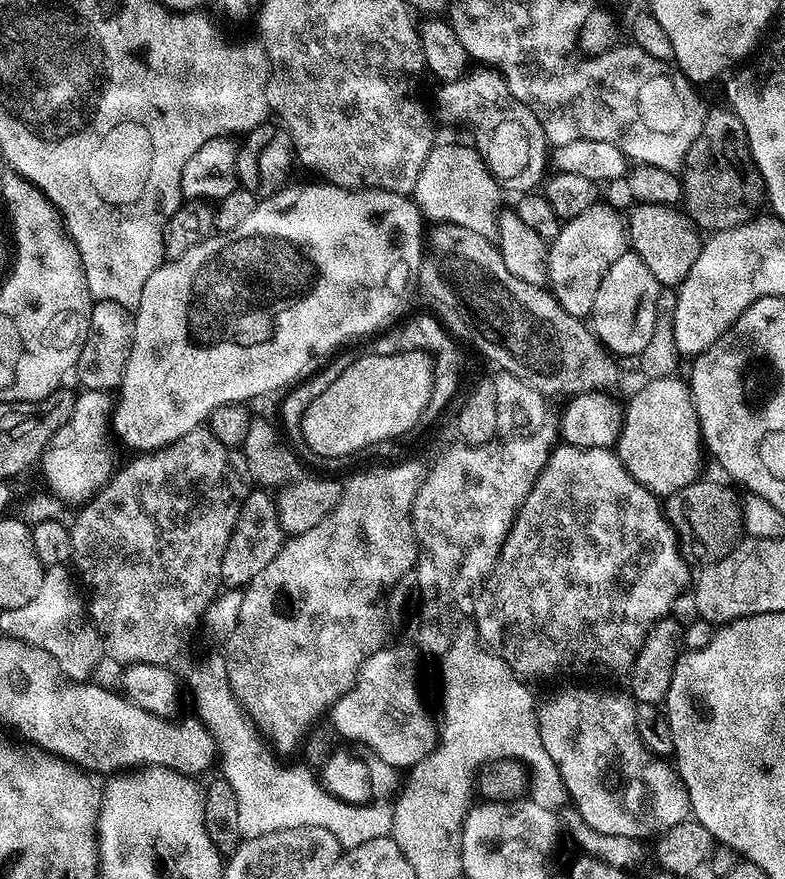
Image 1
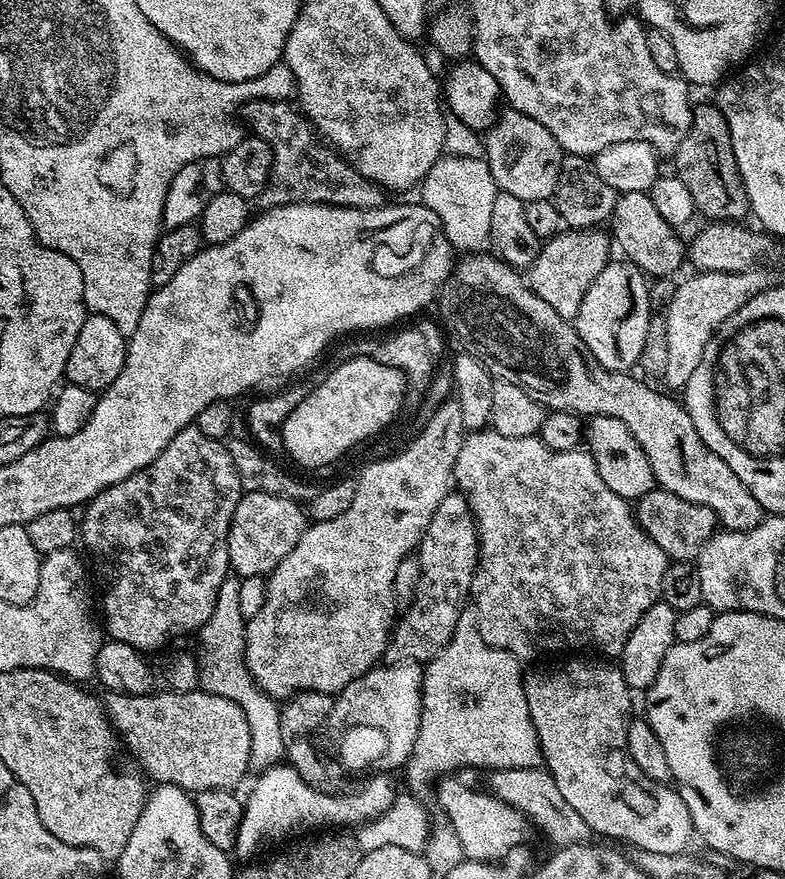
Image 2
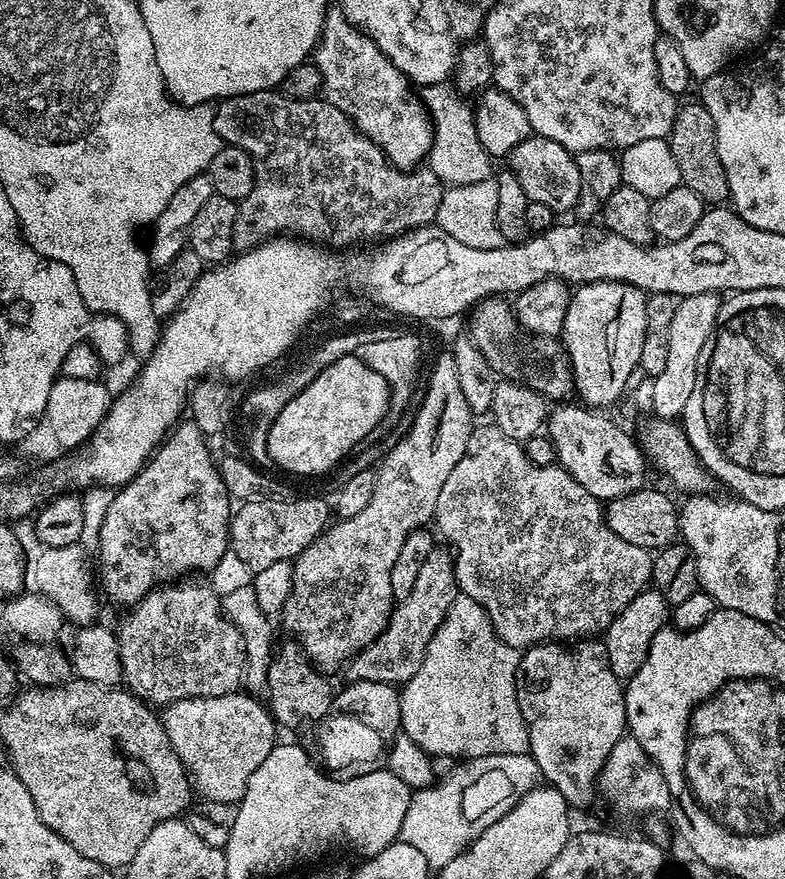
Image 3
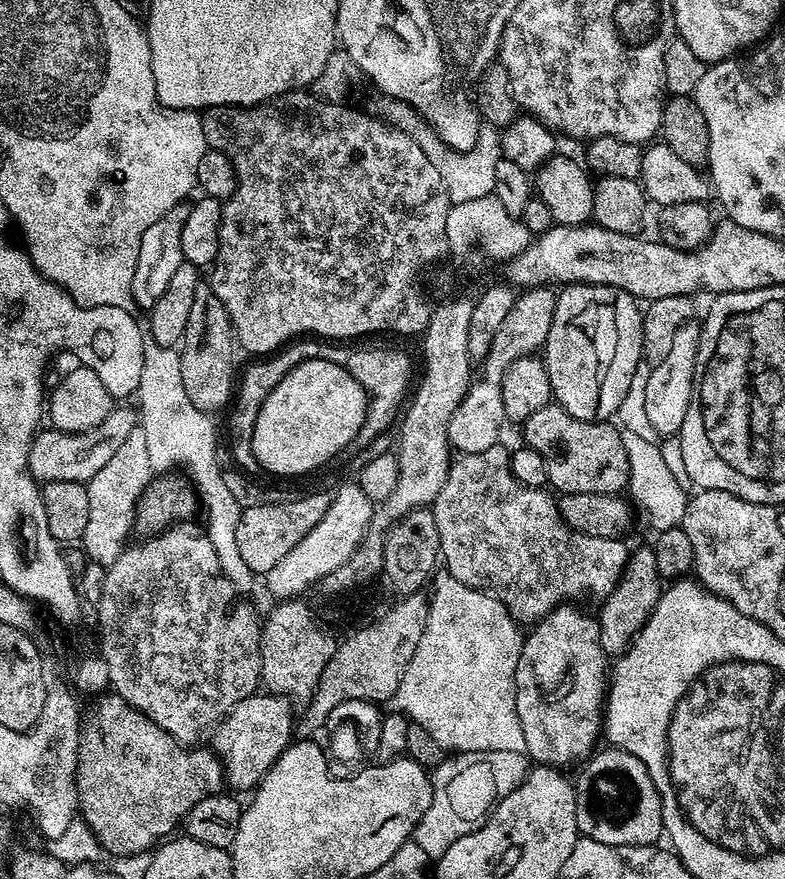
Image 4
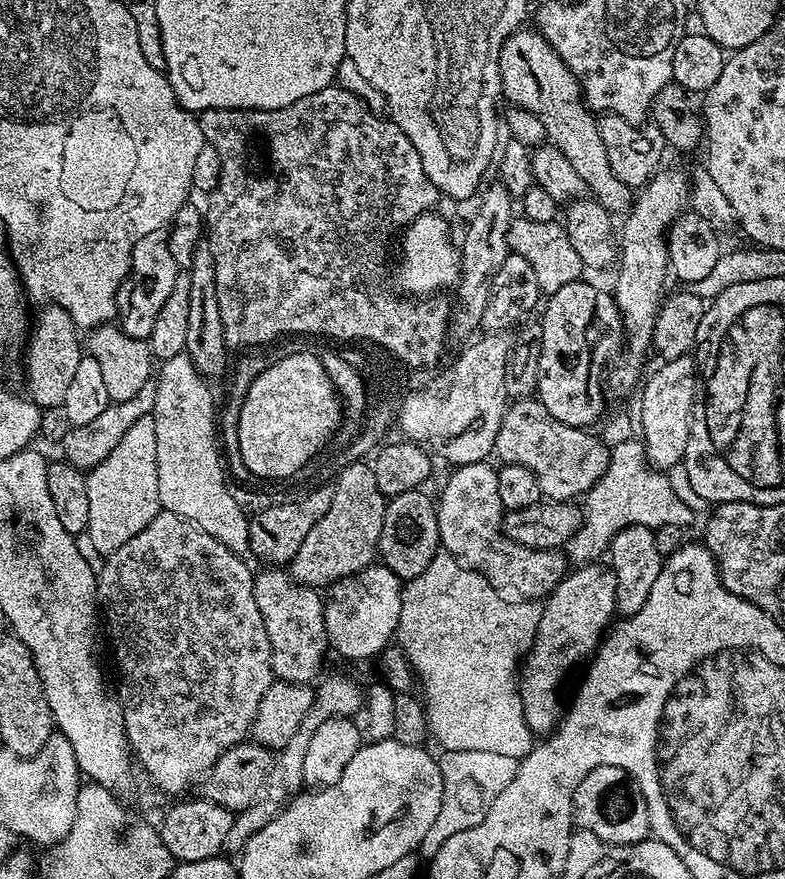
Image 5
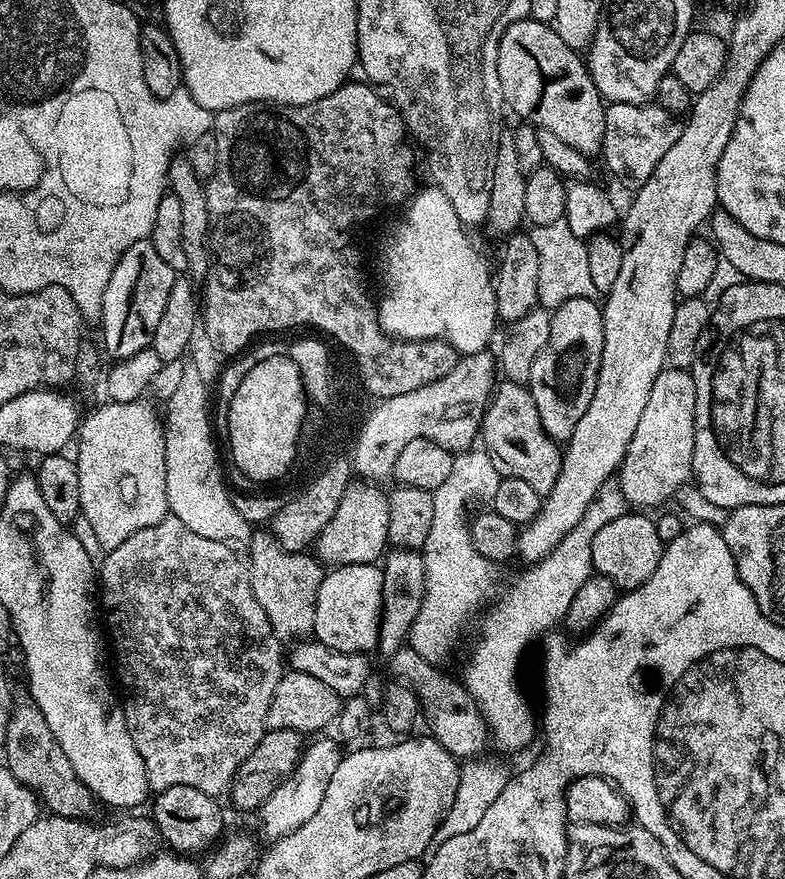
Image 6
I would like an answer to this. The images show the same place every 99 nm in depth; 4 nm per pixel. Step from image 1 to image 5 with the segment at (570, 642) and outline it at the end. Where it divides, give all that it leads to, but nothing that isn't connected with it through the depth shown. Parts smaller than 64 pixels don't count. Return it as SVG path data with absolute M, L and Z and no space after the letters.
M482 460L473 464L459 465L453 471L456 473L445 484L440 496L438 495L436 513L438 514L438 534L443 551L455 556L465 568L473 568L475 572L481 572L501 593L511 594L522 600L539 601L556 589L560 579L569 571L570 564L567 564L569 561L563 551L527 548L504 535L506 509L502 498L498 496L497 469L491 468L490 465L491 463Z

